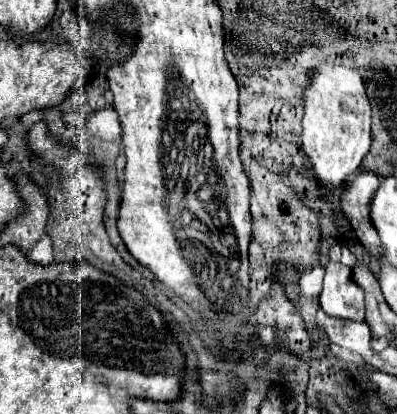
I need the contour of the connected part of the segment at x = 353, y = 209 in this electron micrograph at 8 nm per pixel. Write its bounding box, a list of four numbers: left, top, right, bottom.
[341,170,379,258]

